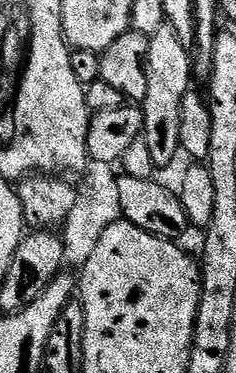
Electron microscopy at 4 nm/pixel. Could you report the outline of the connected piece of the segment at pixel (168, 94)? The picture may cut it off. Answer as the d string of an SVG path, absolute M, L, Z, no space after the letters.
M165 22L158 34L148 37L148 53L146 54L146 98L142 101L144 114L144 134L142 139L146 146L150 146L150 158L154 158L157 169L164 170L176 160L176 155L181 155L180 127L182 126L182 98L194 84L192 71L192 56L185 45L169 24Z

